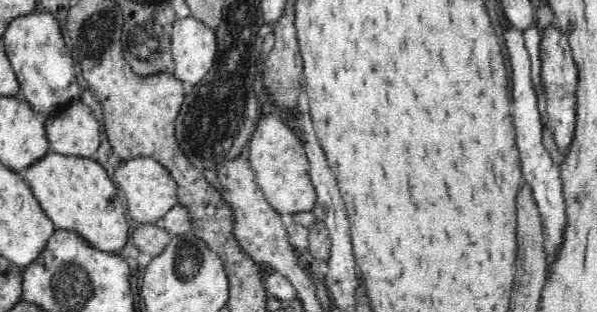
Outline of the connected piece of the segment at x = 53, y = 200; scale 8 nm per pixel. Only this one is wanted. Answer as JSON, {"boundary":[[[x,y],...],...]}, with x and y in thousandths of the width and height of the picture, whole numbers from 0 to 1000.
{"boundary":[[[89,484],[40,542],[37,567],[50,596],[77,689],[94,734],[124,737],[149,785],[173,808],[198,814],[213,776],[213,699],[193,590],[156,500],[109,503]]]}

